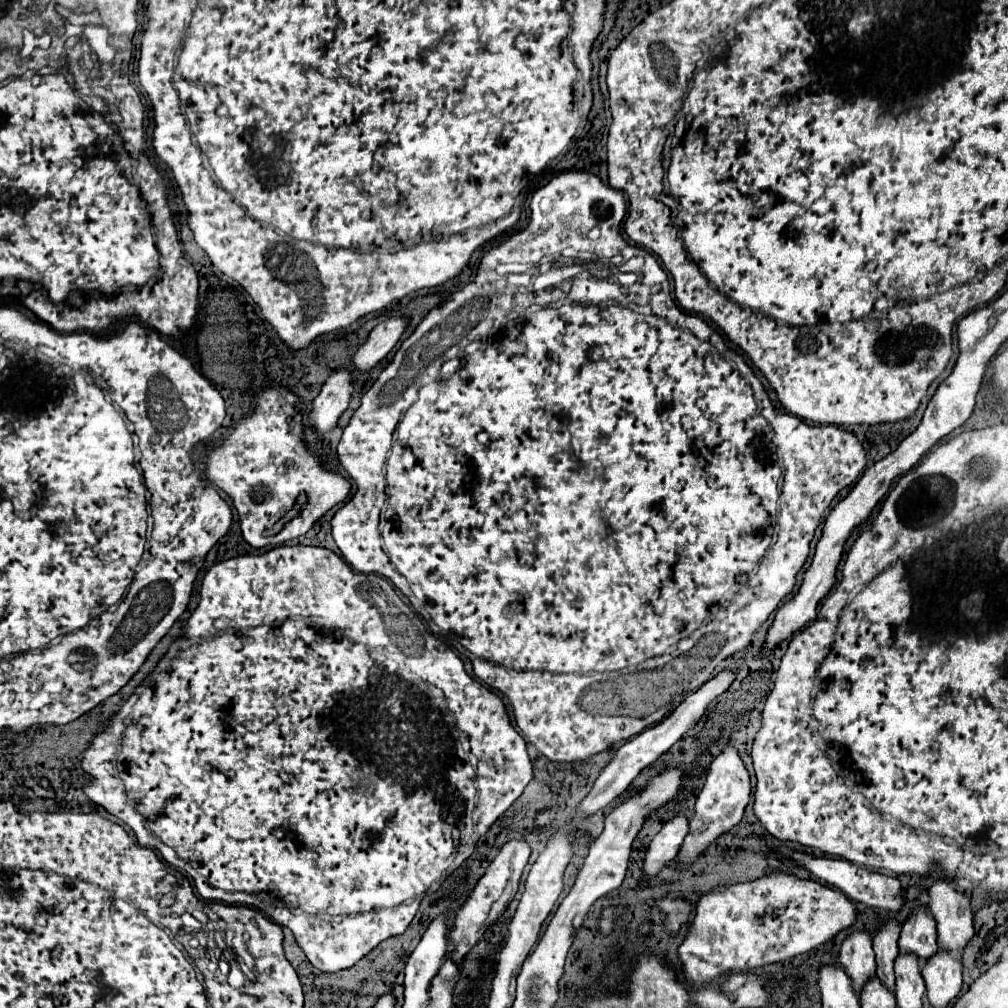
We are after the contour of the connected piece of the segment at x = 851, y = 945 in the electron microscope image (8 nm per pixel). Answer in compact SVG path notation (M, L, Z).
M852 933L840 949L840 961L842 969L852 977L852 987L854 993L860 995L862 987L868 979L874 977L876 971L876 961L874 961L874 951L872 951L872 937L868 933Z

